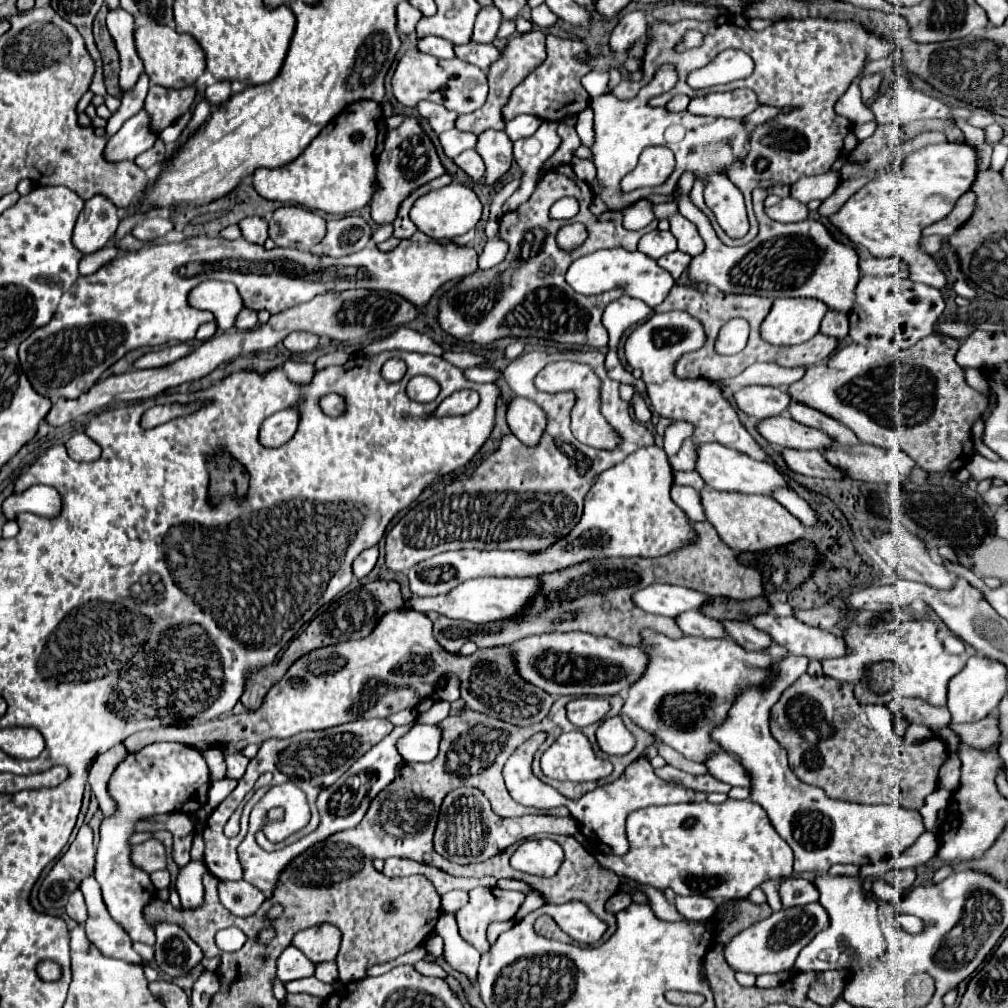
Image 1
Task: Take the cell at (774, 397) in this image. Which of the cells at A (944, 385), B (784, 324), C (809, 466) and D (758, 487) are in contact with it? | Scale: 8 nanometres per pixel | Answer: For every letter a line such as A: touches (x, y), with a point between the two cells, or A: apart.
A: touches (788, 394)
B: apart
C: apart
D: apart

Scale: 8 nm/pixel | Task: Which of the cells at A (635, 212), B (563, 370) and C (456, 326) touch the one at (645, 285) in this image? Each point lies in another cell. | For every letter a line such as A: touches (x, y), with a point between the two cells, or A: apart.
A: apart
B: apart
C: touches (590, 253)

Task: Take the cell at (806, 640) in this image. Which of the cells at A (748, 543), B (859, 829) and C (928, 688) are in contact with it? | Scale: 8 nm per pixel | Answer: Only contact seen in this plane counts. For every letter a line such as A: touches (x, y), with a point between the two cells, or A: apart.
A: apart
B: touches (799, 655)
C: touches (839, 656)

